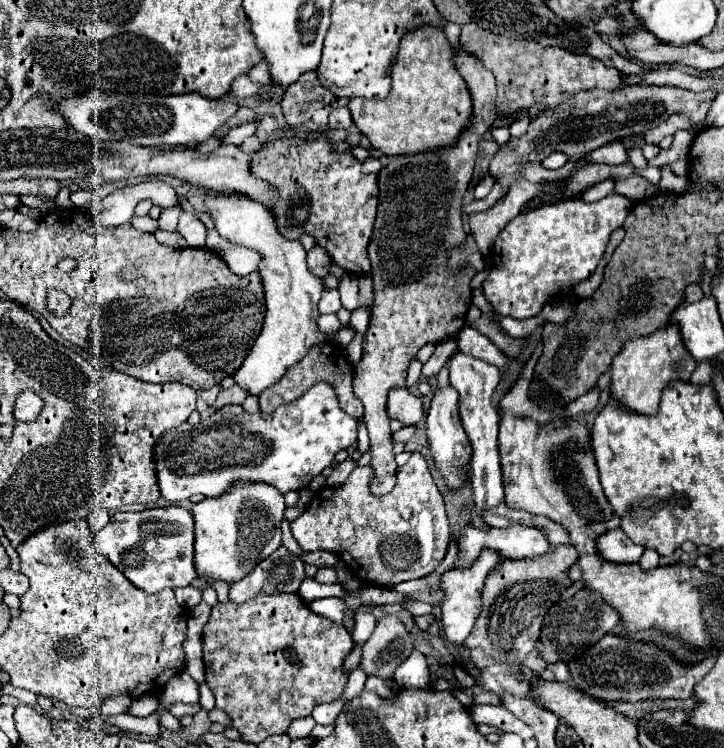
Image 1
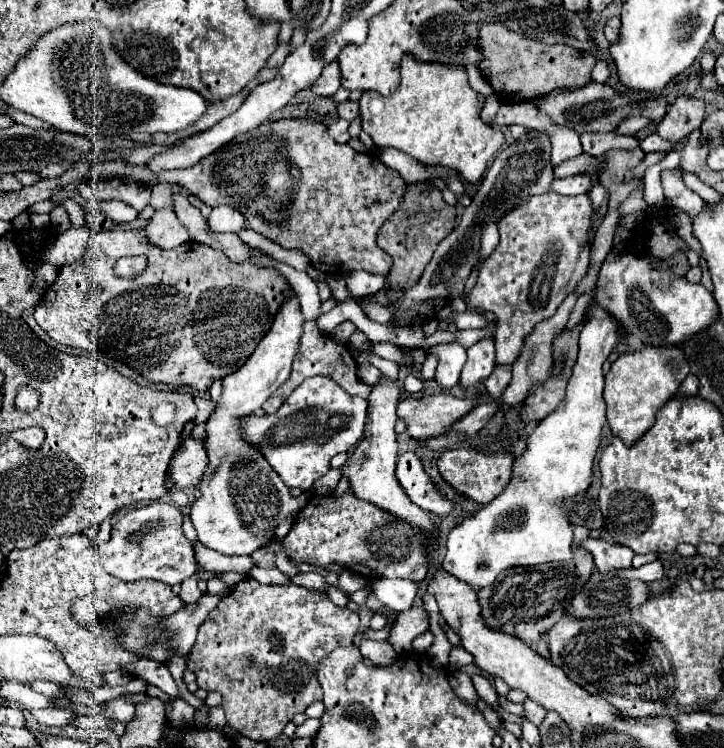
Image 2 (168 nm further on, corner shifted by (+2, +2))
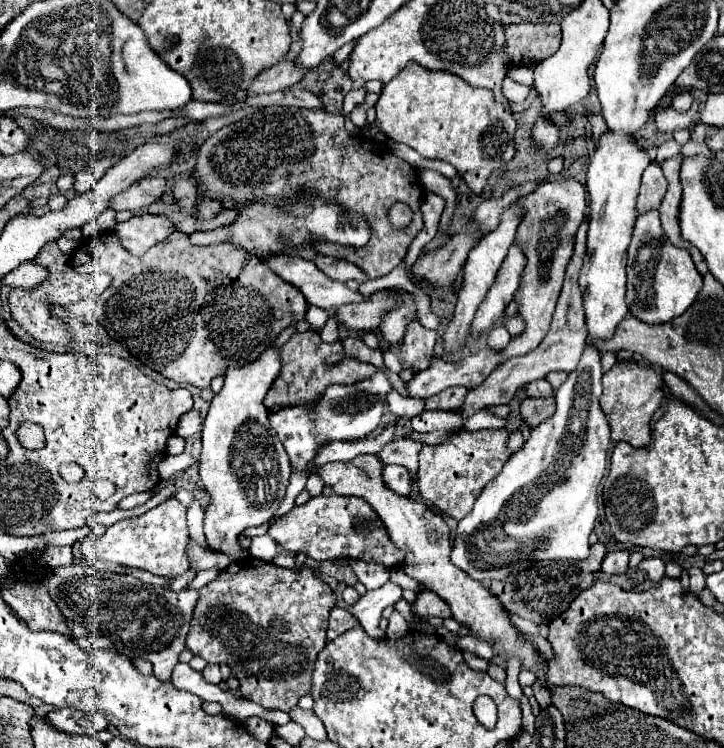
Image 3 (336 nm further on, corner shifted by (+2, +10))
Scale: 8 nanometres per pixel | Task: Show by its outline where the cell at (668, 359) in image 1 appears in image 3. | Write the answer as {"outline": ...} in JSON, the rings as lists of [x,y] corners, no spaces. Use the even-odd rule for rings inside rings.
{"outline":[[[616,362],[602,378],[604,392],[600,396],[600,408],[610,424],[614,442],[628,442],[634,448],[650,444],[650,418],[662,402],[662,370],[654,366],[640,366],[636,362]]]}

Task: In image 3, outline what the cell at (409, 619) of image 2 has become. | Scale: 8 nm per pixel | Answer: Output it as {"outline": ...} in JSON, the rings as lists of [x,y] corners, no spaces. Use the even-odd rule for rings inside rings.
{"outline":[[[430,590],[418,594],[418,600],[416,600],[416,612],[418,612],[422,618],[432,618],[432,616],[452,618],[450,606],[448,606],[438,594],[434,594],[434,592],[430,592]]]}

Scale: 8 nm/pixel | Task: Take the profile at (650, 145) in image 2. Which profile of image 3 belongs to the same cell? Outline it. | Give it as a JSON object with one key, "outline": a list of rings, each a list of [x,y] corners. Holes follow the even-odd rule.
{"outline":[[[695,98],[691,109],[684,112],[684,114],[678,112],[678,110],[674,110],[672,106],[658,110],[656,116],[654,116],[658,130],[662,130],[662,132],[674,132],[674,130],[678,130],[678,128],[690,128],[690,126],[694,124],[694,117],[698,112],[699,105],[699,100]]]}

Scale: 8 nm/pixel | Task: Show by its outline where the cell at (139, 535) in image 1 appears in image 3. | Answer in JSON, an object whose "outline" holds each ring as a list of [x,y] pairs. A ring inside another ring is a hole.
{"outline":[[[172,496],[168,500],[164,500],[162,504],[158,504],[156,508],[140,514],[140,516],[132,516],[132,518],[124,518],[116,524],[112,524],[102,536],[98,536],[96,540],[88,540],[84,538],[80,544],[80,550],[84,556],[92,554],[98,560],[108,560],[108,562],[118,562],[124,566],[134,566],[134,568],[142,568],[148,570],[156,576],[180,576],[190,568],[190,562],[186,558],[186,542],[188,542],[188,528],[186,528],[186,508]]]}

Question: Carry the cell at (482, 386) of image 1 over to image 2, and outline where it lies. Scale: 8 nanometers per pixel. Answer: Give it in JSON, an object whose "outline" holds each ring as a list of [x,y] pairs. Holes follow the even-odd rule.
{"outline":[[[486,338],[476,342],[474,346],[468,348],[468,360],[462,368],[460,376],[460,386],[462,390],[472,390],[480,388],[484,380],[494,372],[496,368],[496,354],[494,354],[494,340]]]}

